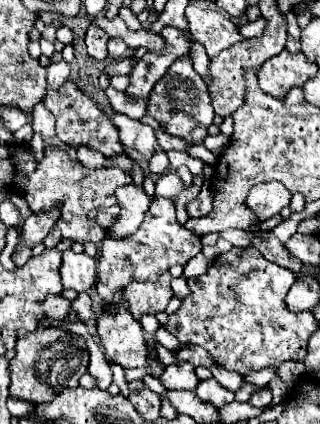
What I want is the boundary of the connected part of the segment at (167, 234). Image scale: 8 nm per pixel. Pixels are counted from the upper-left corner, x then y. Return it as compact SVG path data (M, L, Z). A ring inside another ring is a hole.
M154 195L152 205L142 221L140 229L132 235L116 241L106 237L98 247L98 267L96 267L96 291L104 301L112 301L116 289L126 287L132 279L136 281L156 281L156 277L168 271L172 265L186 265L202 249L200 235L188 231L176 221L174 203L168 197ZM148 237L156 237L148 251Z

